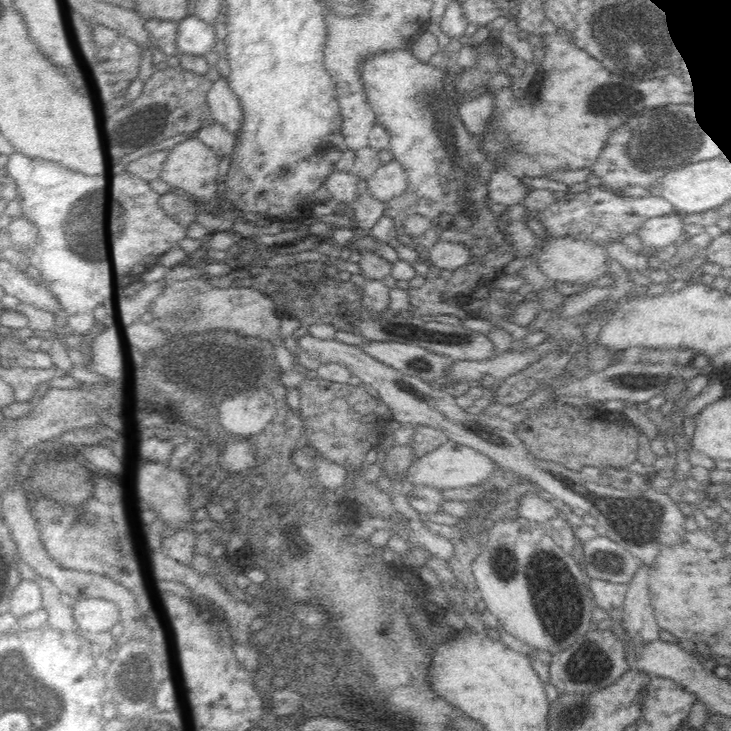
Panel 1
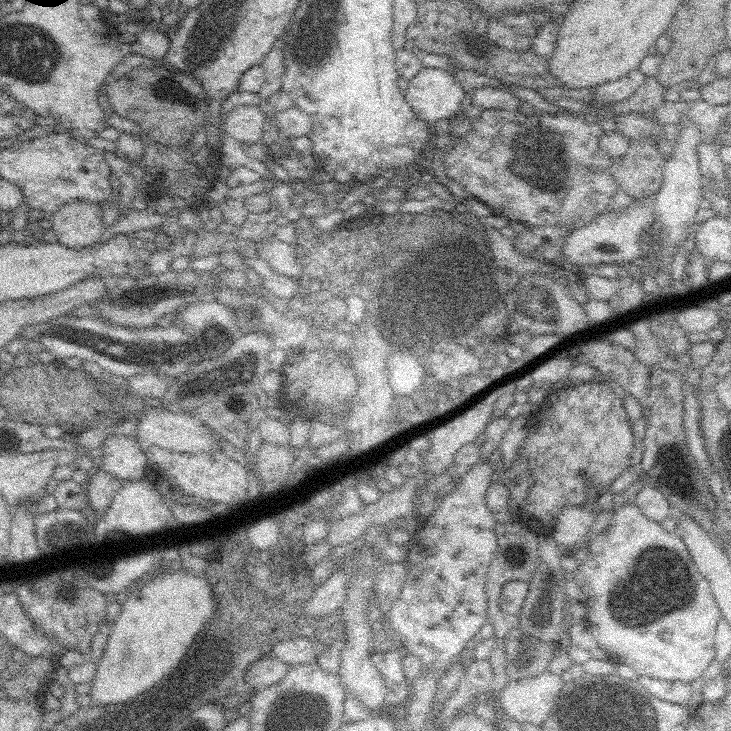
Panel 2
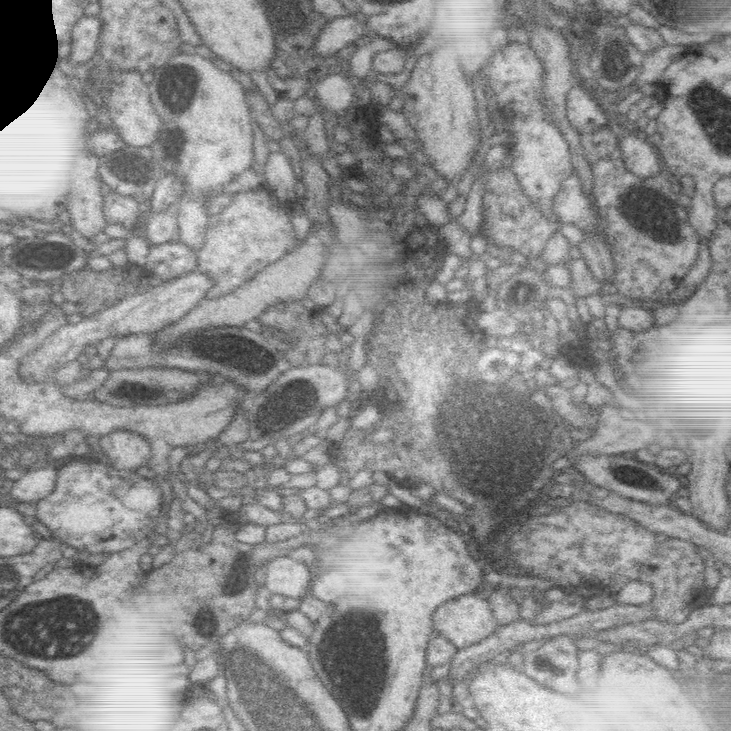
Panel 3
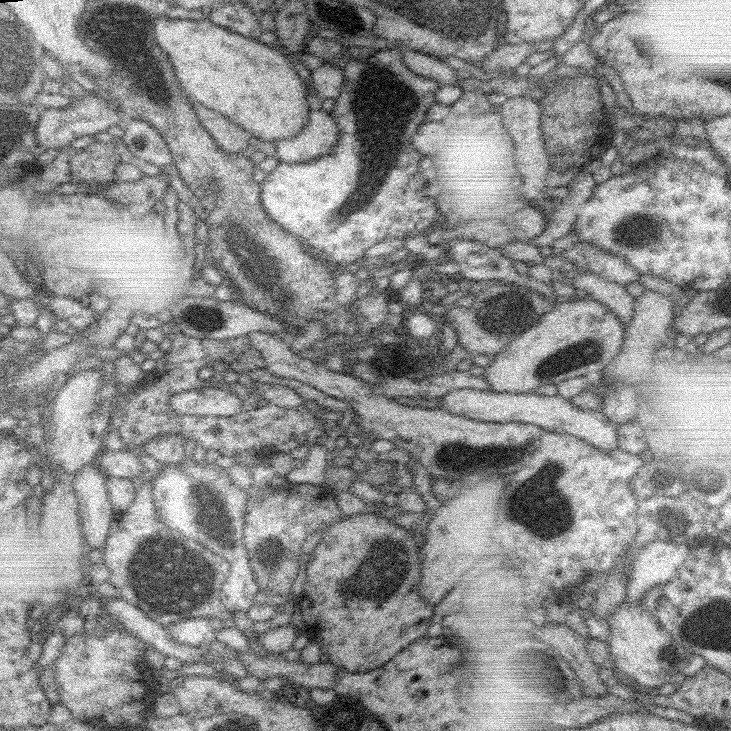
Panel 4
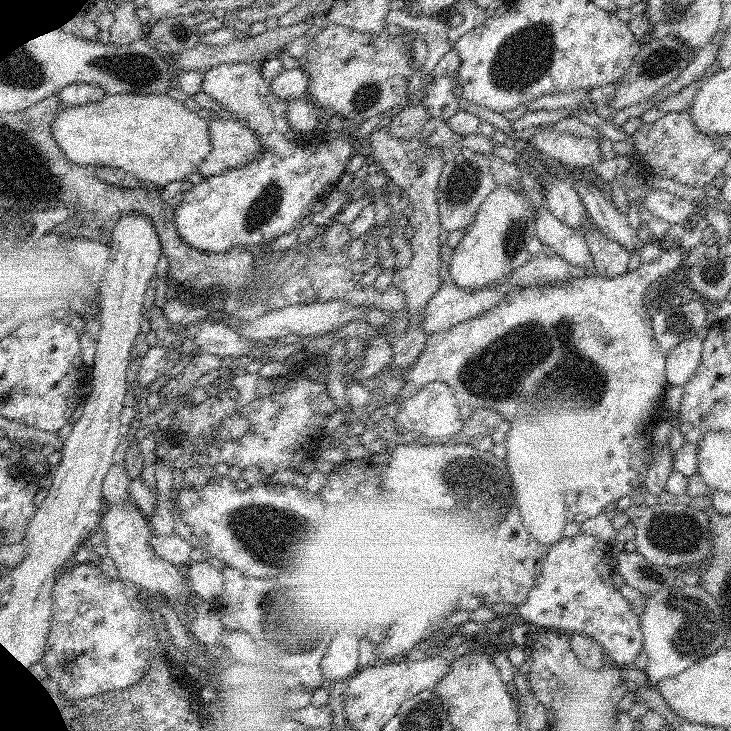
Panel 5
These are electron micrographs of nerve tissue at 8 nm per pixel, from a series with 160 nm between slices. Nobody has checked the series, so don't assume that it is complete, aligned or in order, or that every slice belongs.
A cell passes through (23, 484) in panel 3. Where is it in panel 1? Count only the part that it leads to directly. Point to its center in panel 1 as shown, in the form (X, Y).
(659, 233)

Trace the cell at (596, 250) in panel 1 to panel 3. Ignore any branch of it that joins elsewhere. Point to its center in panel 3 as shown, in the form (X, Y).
(126, 450)

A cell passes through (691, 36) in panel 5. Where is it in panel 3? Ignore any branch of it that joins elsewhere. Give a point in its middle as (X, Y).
(140, 313)

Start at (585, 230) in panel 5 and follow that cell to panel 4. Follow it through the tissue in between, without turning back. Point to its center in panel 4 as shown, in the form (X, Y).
(632, 438)

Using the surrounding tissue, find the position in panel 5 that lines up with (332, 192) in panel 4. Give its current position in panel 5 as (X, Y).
(239, 183)

